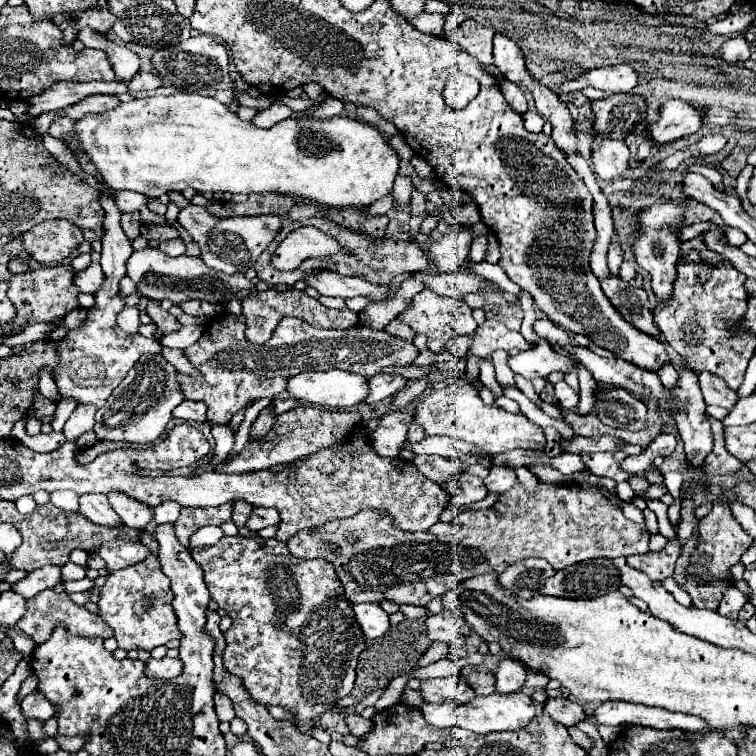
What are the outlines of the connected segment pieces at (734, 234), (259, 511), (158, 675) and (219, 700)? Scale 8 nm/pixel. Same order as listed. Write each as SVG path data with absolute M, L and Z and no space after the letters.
M723 225L723 231L725 231L725 235L727 235L729 245L737 245L737 247L741 247L741 243L747 241L747 237L745 237L739 229L733 229L733 227L727 227L727 229L725 229L725 225Z
M257 507L253 511L253 515L249 517L247 521L247 527L251 531L259 531L263 527L269 527L269 525L277 525L279 523L279 513L271 507L271 509L263 509L263 507Z
M151 657L145 663L145 673L147 677L153 677L153 679L175 679L177 675L181 675L181 669L183 669L183 661L171 659L171 657L165 657L161 661Z
M219 691L215 693L215 711L217 711L219 721L231 721L235 717L231 699L227 699L227 695L225 693L219 693Z

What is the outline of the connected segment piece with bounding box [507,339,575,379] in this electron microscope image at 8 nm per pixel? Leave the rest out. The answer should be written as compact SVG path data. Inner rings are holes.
M539 341L537 347L529 351L519 351L517 355L507 359L507 365L513 373L523 375L525 379L535 379L535 377L547 377L553 371L571 371L573 361L565 355L555 353L547 341Z

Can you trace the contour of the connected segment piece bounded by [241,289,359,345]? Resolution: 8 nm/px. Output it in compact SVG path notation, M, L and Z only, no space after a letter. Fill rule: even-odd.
M267 289L259 295L251 295L251 297L245 297L245 301L241 303L243 307L243 315L247 319L247 329L245 329L245 335L251 343L257 343L257 345L263 345L269 341L269 337L273 335L277 323L283 319L283 317L297 317L297 319L303 319L307 321L309 325L313 327L323 327L323 329L349 329L353 325L359 323L359 317L349 311L349 309L327 309L325 305L321 305L317 299L309 297L305 291L297 291L297 289L289 289L285 293L277 293L275 289Z

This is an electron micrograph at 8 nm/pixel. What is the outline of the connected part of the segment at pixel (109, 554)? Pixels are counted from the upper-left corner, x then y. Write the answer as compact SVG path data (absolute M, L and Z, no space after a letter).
M117 539L117 541L101 545L95 553L105 559L107 571L117 571L117 569L125 569L129 565L143 561L147 557L149 549L145 545L139 545L139 543Z

